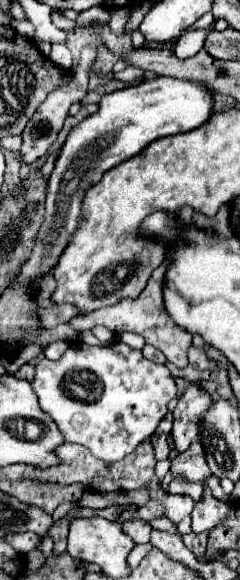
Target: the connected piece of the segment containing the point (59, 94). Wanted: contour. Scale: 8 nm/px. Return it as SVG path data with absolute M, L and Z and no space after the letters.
M87 44L87 46L83 46L79 64L77 64L77 68L71 72L69 82L67 82L65 86L55 88L55 90L47 96L47 100L37 108L37 112L33 114L33 118L29 120L29 124L27 124L25 130L23 130L21 158L23 158L25 164L33 164L35 160L39 160L41 156L47 154L49 146L55 142L55 138L57 138L57 134L59 134L59 130L61 130L61 126L63 126L63 120L65 120L67 114L69 114L71 104L81 102L81 100L85 98L85 94L87 94L87 84L89 84L89 74L91 74L91 66L93 66L93 62L95 62L97 56L99 56L99 50L97 50L95 44Z

